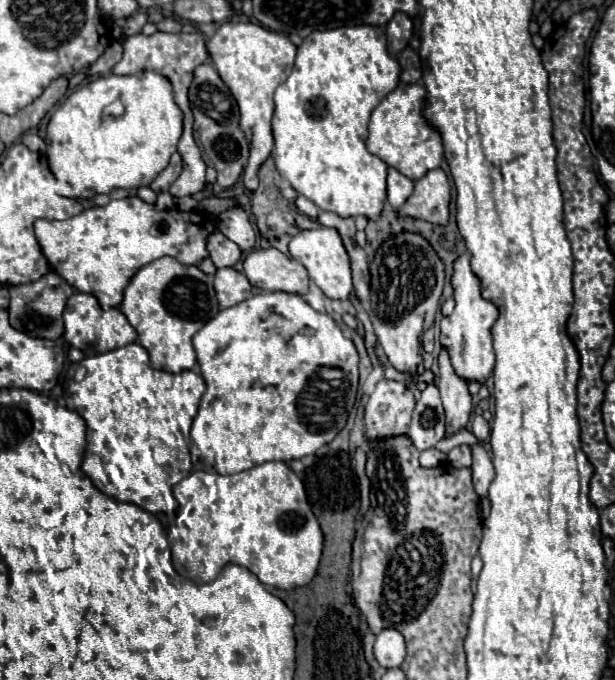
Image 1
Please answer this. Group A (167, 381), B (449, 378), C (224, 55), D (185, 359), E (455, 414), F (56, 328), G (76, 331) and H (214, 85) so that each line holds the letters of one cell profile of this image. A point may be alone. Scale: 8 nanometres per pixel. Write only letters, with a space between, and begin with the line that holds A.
A
B E
C
D
F
G
H

